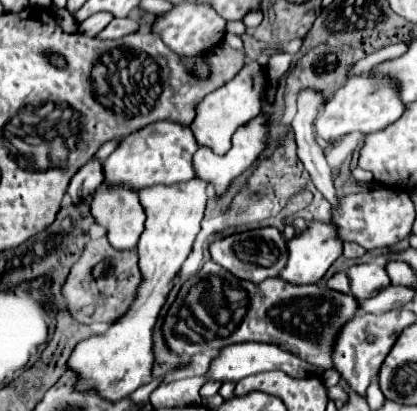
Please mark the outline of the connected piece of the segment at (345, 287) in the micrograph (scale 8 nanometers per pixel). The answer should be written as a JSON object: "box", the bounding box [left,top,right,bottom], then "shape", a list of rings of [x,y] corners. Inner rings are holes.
{"box":[327,271,349,293],"shape":[[[341,271],[341,273],[335,273],[329,281],[327,281],[327,287],[329,289],[335,289],[335,291],[341,291],[341,293],[349,293],[349,277]]]}

